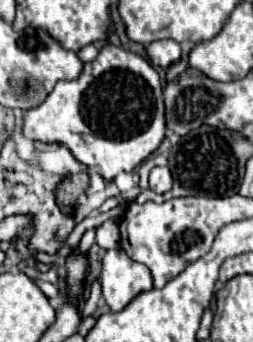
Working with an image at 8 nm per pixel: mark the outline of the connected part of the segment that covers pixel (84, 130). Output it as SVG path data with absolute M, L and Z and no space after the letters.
M105 45L95 61L85 63L77 79L59 81L39 107L23 111L23 135L65 145L79 163L101 167L111 181L121 171L135 171L165 137L161 79L143 57Z

